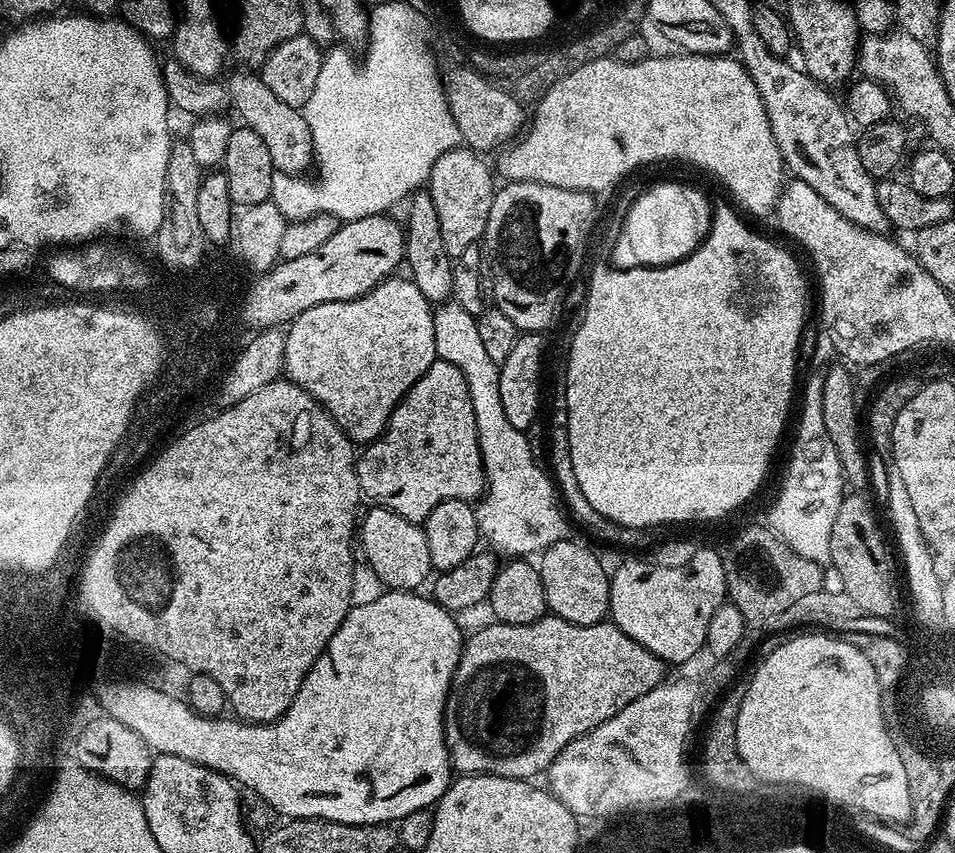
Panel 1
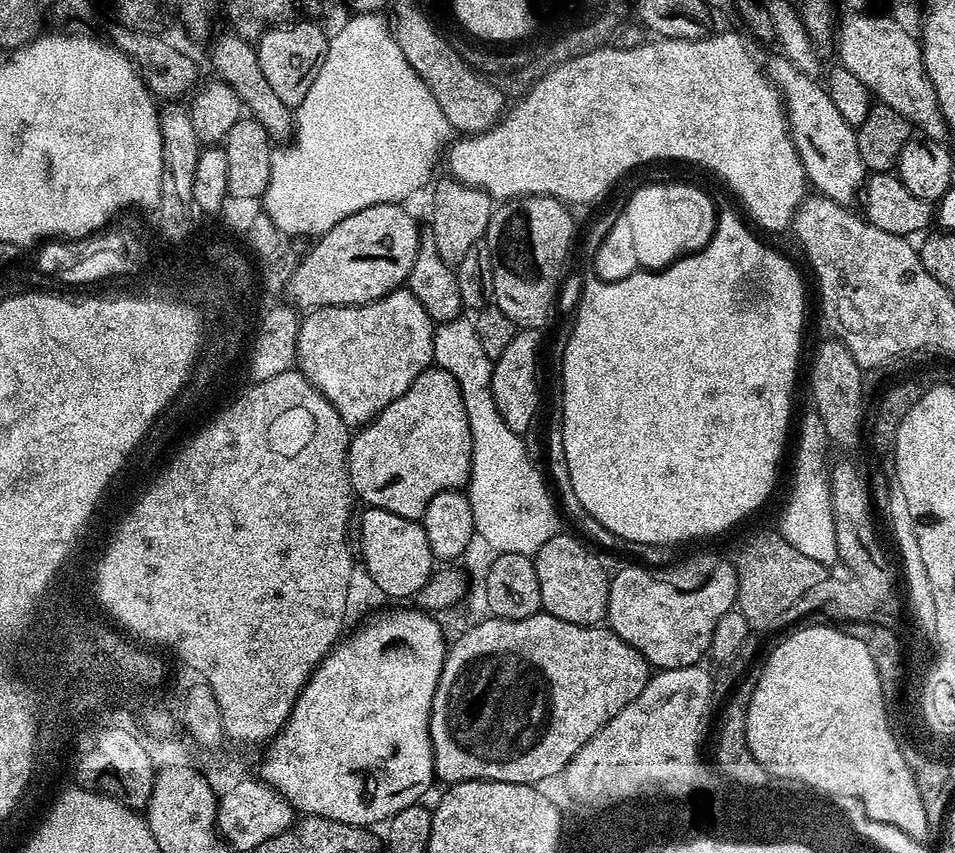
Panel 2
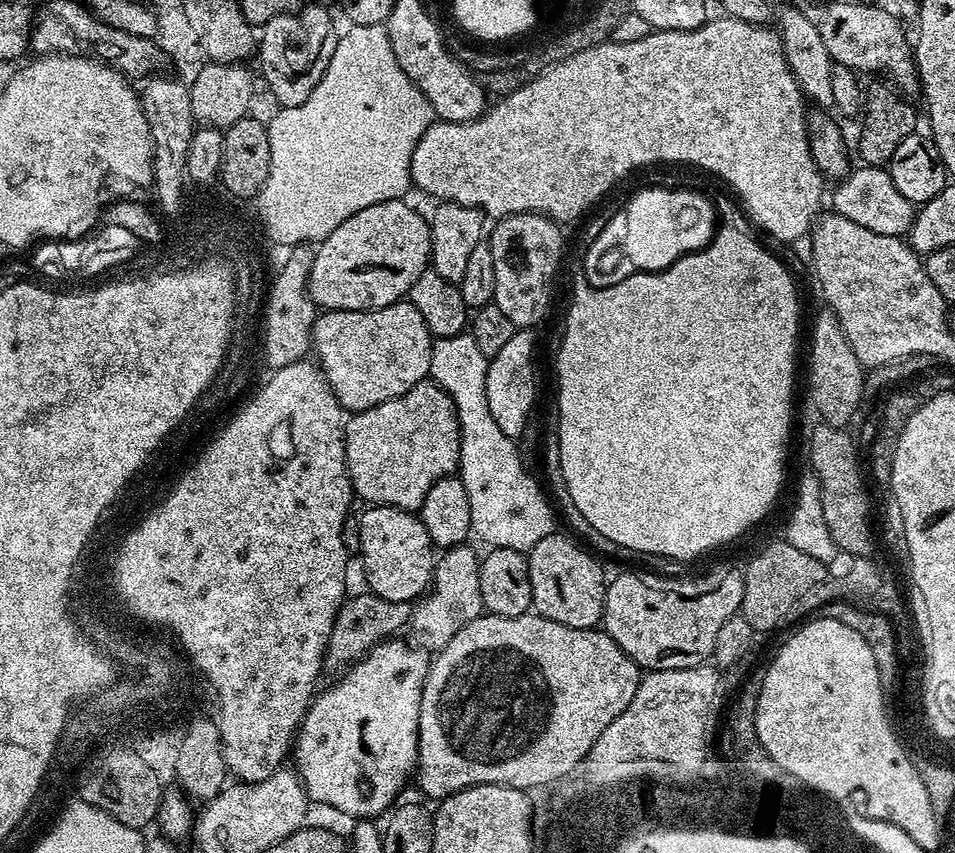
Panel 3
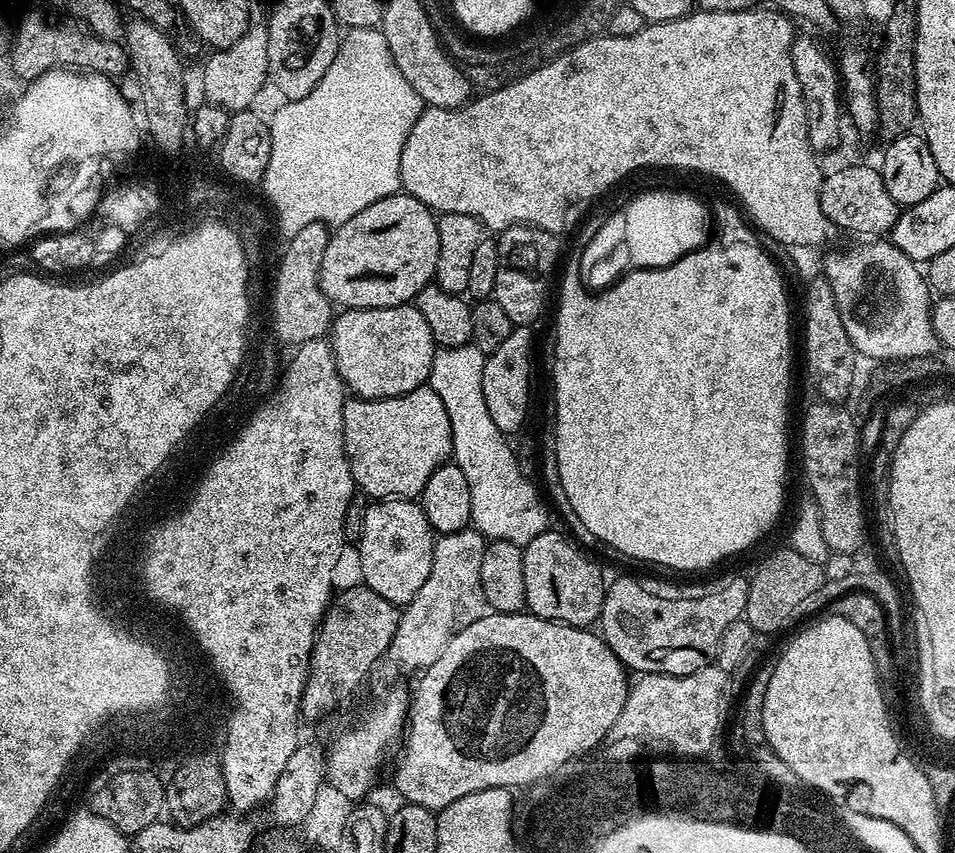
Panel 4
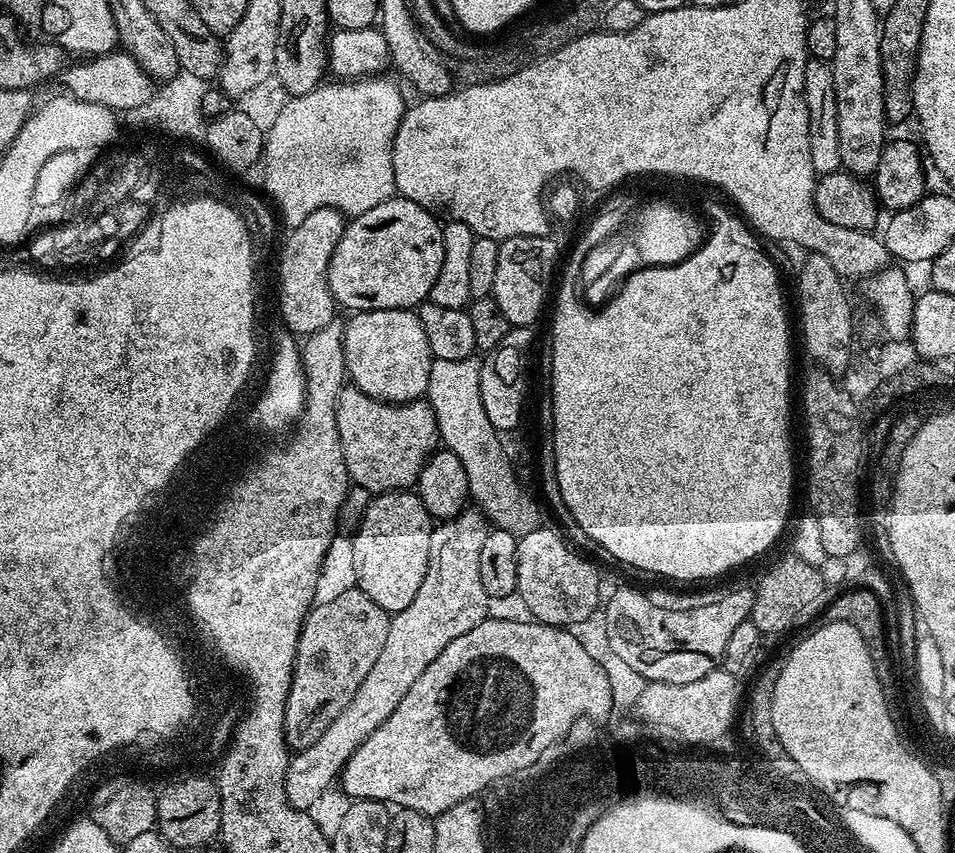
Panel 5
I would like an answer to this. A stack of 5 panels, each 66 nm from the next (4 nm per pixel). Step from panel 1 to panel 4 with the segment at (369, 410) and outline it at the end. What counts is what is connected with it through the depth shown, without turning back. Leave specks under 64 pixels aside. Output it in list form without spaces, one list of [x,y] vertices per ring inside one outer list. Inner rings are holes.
[[[412,304],[389,308],[349,308],[341,311],[332,321],[330,343],[338,374],[344,380],[347,391],[362,400],[404,396],[410,390],[425,387],[429,383],[428,375],[438,349],[438,345],[432,340],[430,326],[426,326],[426,318],[422,318],[422,314]]]

